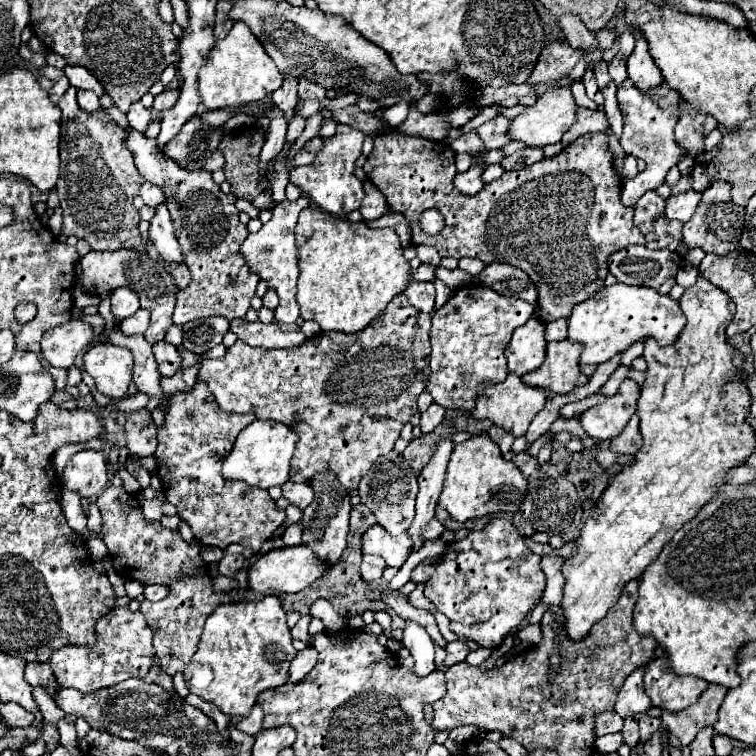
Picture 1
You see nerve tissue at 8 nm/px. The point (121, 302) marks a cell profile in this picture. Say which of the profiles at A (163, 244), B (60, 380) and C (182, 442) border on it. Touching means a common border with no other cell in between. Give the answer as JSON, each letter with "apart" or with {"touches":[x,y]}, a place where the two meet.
{"A":"apart","B":"apart","C":"apart"}

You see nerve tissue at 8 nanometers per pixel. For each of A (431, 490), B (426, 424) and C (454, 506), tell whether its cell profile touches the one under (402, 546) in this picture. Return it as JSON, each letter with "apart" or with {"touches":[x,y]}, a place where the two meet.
{"A":{"touches":[411,541]},"B":"apart","C":"apart"}

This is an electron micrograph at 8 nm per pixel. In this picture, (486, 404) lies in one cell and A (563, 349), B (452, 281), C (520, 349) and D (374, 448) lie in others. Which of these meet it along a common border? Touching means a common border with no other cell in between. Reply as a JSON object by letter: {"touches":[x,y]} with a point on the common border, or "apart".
{"A":{"touches":[532,385]},"B":"apart","C":{"touches":[516,374]},"D":"apart"}

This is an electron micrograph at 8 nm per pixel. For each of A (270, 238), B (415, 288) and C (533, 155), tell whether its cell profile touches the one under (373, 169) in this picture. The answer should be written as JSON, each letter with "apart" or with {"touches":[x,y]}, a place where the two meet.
{"A":"apart","B":"apart","C":{"touches":[524,167]}}

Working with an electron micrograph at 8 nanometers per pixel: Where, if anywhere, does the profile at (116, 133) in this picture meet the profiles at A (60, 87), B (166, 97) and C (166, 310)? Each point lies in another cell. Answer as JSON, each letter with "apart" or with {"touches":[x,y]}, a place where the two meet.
{"A":{"touches":[64,95]},"B":"apart","C":{"touches":[117,248]}}

